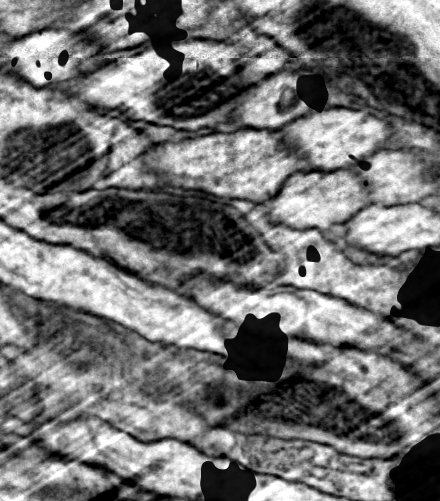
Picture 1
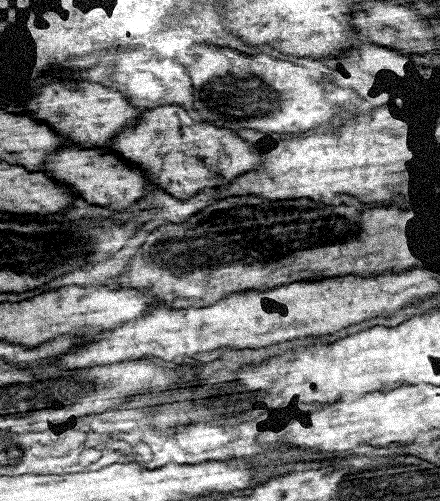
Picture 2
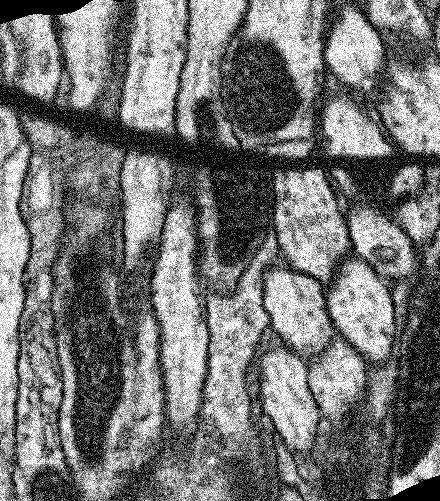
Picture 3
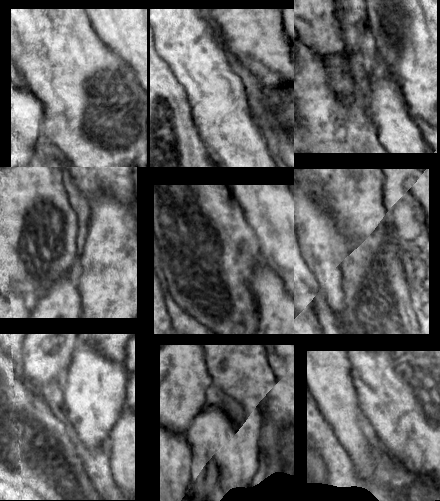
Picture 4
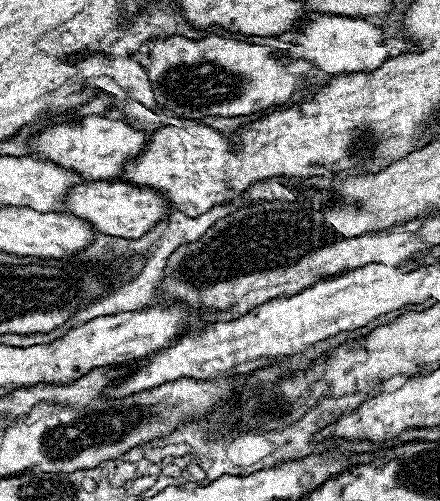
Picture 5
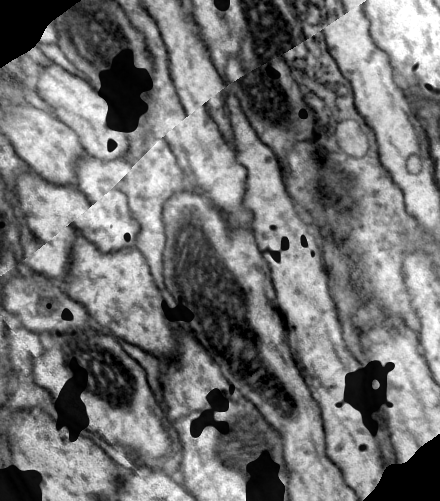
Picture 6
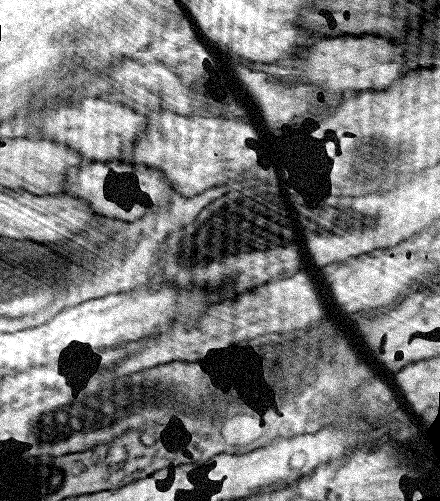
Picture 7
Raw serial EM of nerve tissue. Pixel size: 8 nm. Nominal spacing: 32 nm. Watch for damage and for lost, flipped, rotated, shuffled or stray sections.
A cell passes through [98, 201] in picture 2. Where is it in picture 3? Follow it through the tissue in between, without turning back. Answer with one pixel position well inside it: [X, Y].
[294, 299]

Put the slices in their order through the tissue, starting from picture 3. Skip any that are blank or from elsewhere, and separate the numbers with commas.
3, 1, 4, 6, 7, 5, 2

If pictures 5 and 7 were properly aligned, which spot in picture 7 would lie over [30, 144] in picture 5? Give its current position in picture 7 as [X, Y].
[25, 125]

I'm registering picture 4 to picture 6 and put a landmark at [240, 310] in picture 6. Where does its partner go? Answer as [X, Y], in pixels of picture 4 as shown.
[203, 221]

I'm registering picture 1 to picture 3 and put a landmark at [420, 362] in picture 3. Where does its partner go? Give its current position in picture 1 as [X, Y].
[396, 94]

